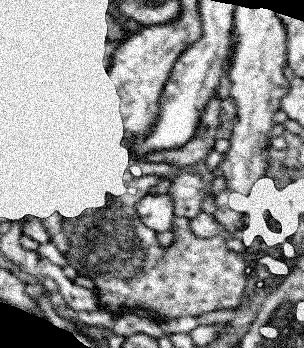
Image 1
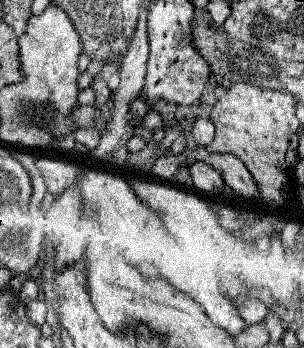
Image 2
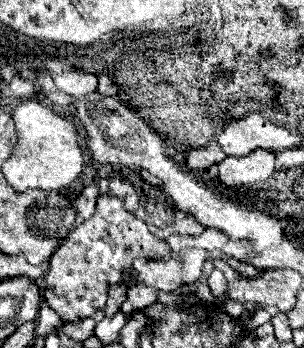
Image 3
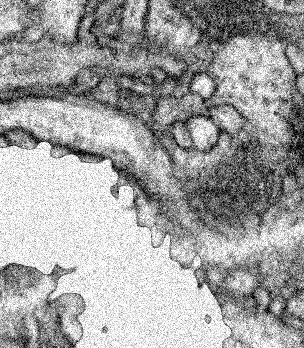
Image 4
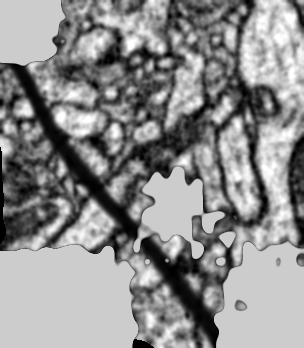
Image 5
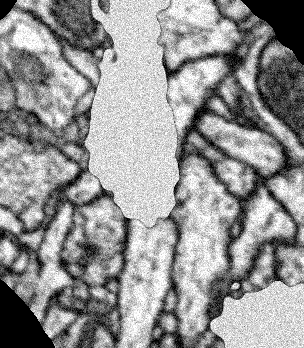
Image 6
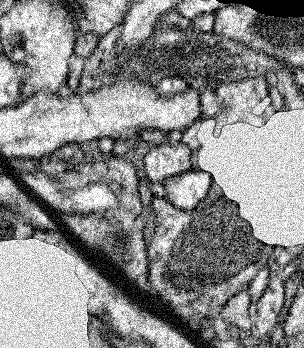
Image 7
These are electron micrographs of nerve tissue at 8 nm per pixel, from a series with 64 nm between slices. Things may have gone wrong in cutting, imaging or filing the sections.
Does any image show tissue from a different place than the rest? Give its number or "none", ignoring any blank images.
3

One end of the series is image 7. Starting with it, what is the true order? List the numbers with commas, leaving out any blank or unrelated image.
7, 1, 4, 2, 6, 5

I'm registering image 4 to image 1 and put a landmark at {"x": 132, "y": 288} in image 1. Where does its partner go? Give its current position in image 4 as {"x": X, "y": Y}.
{"x": 281, "y": 140}

